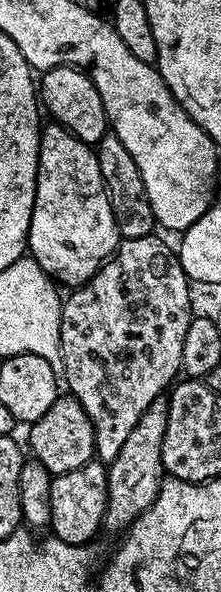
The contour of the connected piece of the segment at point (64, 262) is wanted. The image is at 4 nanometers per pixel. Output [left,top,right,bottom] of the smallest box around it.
[26,122,120,286]

